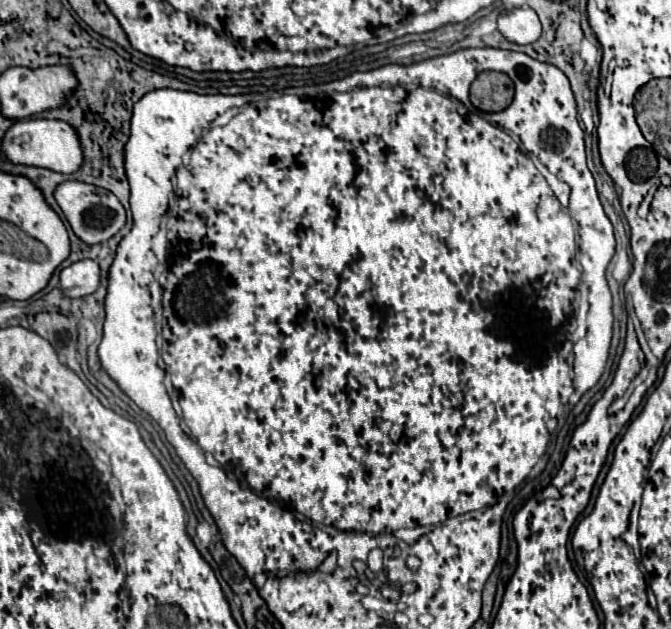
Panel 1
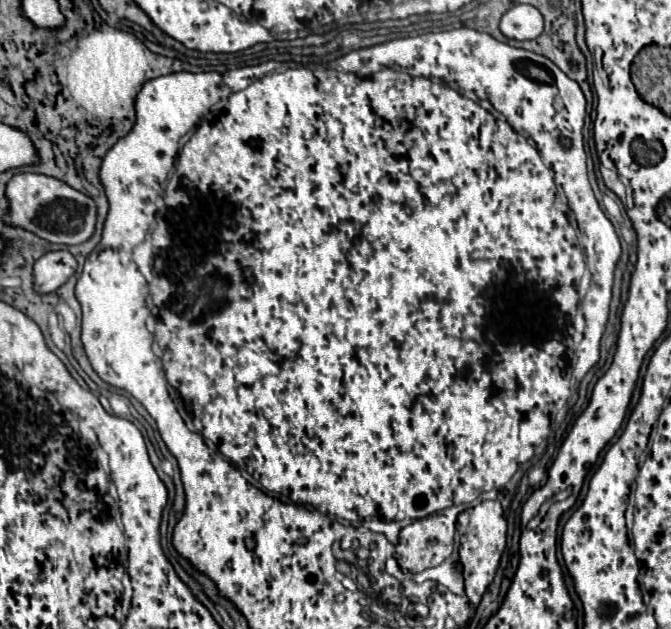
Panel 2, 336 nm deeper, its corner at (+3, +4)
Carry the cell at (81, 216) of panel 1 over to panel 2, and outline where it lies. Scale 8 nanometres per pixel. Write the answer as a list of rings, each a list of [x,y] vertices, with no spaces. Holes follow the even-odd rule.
[[[21,172],[21,174],[15,174],[7,184],[7,198],[9,198],[11,214],[5,220],[53,244],[67,244],[67,246],[83,244],[95,234],[97,204],[93,202],[91,196],[71,188],[63,180],[57,180],[45,174]]]

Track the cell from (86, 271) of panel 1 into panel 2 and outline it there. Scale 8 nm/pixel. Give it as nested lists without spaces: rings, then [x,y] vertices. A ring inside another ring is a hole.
[[[67,250],[47,252],[33,266],[35,290],[41,294],[55,292],[61,288],[77,270],[77,260]]]

